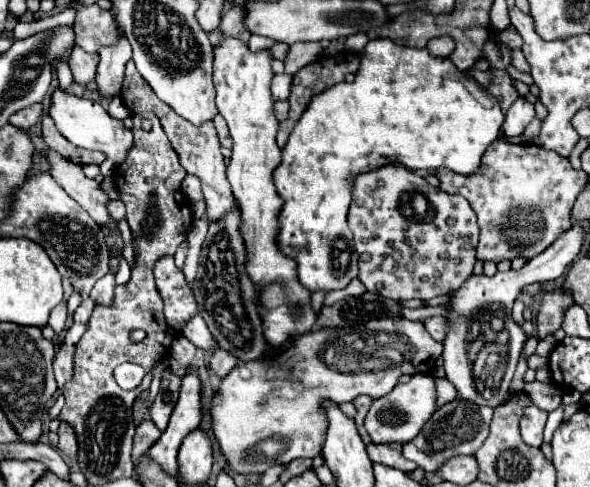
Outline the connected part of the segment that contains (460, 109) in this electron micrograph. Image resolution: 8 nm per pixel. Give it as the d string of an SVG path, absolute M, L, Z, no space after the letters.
M373 39L373 41L369 41L365 45L365 49L361 53L361 67L359 67L353 83L339 83L339 85L329 87L327 91L315 95L315 99L311 99L307 111L301 115L299 123L291 131L287 147L281 151L283 159L279 163L279 167L273 171L275 189L277 189L279 197L283 199L283 207L281 207L281 213L279 213L277 247L279 247L279 251L285 257L297 261L297 277L299 277L299 283L307 291L311 291L311 293L315 293L315 291L325 291L325 293L339 291L339 289L345 289L353 277L357 277L357 257L355 257L355 249L353 249L351 231L347 227L347 209L349 209L349 203L351 203L351 187L353 187L353 177L355 175L371 171L371 169L377 169L377 167L393 163L393 161L405 165L407 169L437 169L437 167L445 167L445 169L451 169L451 171L455 171L459 175L473 175L481 167L481 159L483 159L487 147L499 137L499 131L501 131L501 125L503 125L505 117L503 117L501 107L495 101L495 97L487 95L485 91L479 91L475 95L475 93L471 93L467 89L465 83L467 83L467 77L463 73L459 73L457 67L449 59L431 57L427 49L413 49L413 47L395 45L391 39Z

